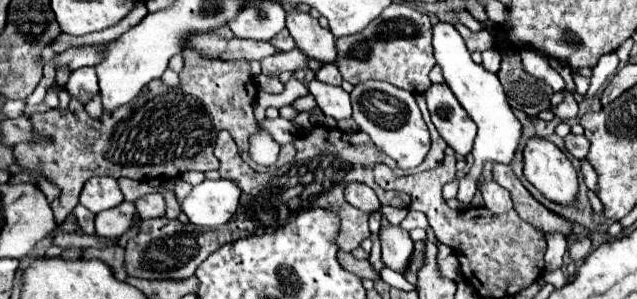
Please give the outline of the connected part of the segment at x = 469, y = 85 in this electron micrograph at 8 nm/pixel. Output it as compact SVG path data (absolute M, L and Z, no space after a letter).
M437 23L433 27L433 49L435 49L437 65L441 65L441 69L443 69L447 85L451 87L451 91L455 93L455 97L463 105L463 109L477 123L477 137L475 137L475 145L473 145L473 151L471 151L471 155L475 157L475 165L459 181L459 193L457 193L457 201L463 207L469 207L471 199L473 199L473 193L477 191L477 179L479 179L479 171L481 171L483 163L495 161L495 163L511 165L523 131L521 131L519 119L513 115L513 111L507 103L503 85L499 83L497 75L485 71L481 64L476 64L471 59L471 53L467 51L463 37L459 35L459 31L453 25Z

